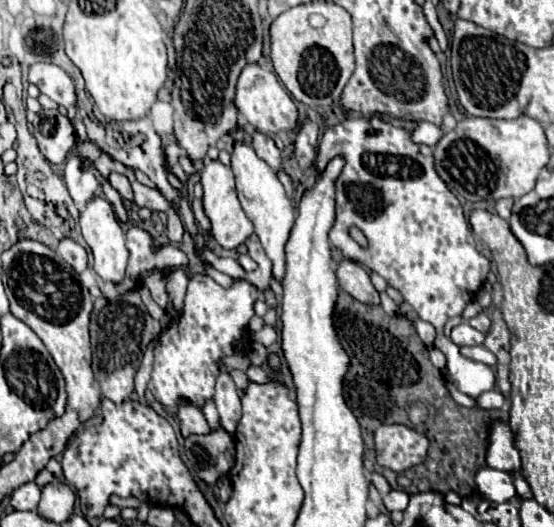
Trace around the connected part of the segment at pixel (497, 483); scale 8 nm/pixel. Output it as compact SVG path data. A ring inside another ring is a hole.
M489 466L481 468L475 474L475 484L477 484L477 490L483 494L483 498L493 500L493 502L505 502L517 494L511 474L489 468Z

